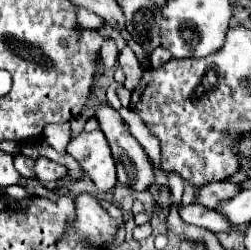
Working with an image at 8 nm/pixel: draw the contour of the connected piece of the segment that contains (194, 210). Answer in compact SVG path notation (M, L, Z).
M197 203L197 205L187 205L187 207L179 205L177 211L179 211L181 219L183 219L185 223L189 223L189 225L205 227L205 229L209 229L209 231L213 231L213 233L231 231L231 225L229 225L223 217L219 217L219 213L217 213L215 209L205 209L205 207L201 207L199 203Z

